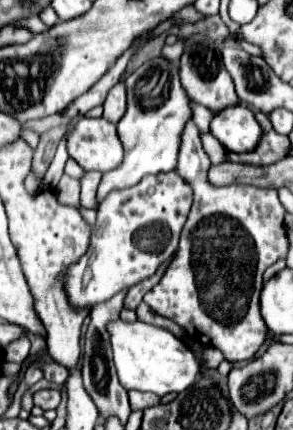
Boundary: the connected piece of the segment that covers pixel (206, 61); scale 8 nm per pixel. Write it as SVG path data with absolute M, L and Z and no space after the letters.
M191 34L183 38L183 54L179 62L179 78L183 84L183 90L187 90L187 96L197 102L207 106L211 112L221 110L223 106L235 106L239 104L239 98L233 90L233 80L227 74L221 58L221 48L211 40L207 34Z

